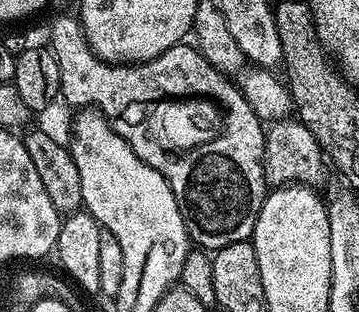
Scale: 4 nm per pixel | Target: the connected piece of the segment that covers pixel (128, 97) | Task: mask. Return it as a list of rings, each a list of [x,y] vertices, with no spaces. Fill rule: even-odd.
[[[77,17],[56,19],[50,30],[50,42],[60,68],[61,101],[66,101],[73,108],[95,106],[98,113],[110,121],[110,127],[130,145],[132,152],[136,152],[144,164],[163,174],[172,188],[172,196],[176,196],[180,216],[184,216],[186,230],[195,247],[213,252],[228,244],[247,241],[253,235],[262,201],[268,193],[266,173],[262,167],[266,130],[242,91],[234,82],[229,82],[231,79],[225,73],[213,67],[199,49],[187,44],[168,48],[168,52],[151,62],[105,62],[91,52]],[[206,110],[214,110],[214,115],[206,118]]]

